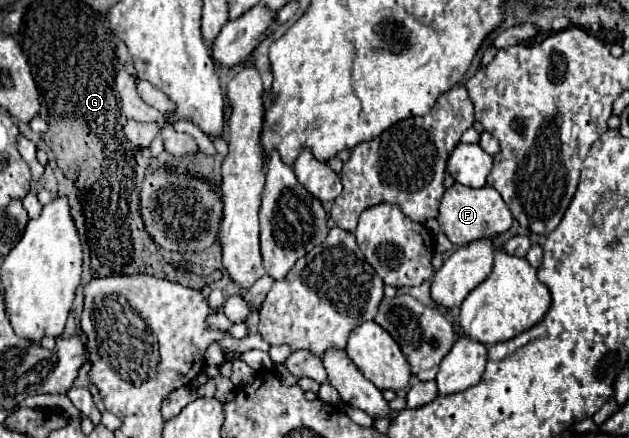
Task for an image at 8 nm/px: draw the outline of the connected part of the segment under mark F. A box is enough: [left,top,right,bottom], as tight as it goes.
[438,183,512,245]

